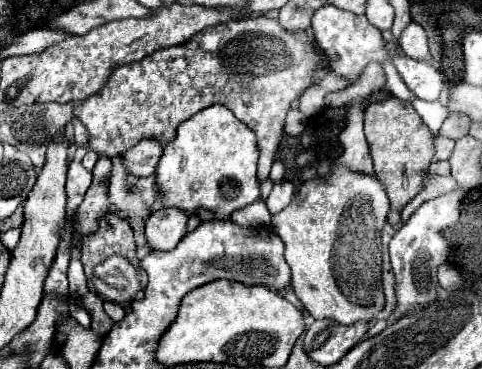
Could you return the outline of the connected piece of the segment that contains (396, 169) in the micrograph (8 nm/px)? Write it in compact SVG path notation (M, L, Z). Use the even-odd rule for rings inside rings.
M395 97L381 103L371 103L365 109L365 135L371 149L375 173L383 181L389 197L391 209L389 209L387 221L393 227L397 227L401 223L403 205L409 203L423 189L427 163L431 163L435 155L433 135L429 127L423 123L423 119L417 115L413 105L399 101Z

